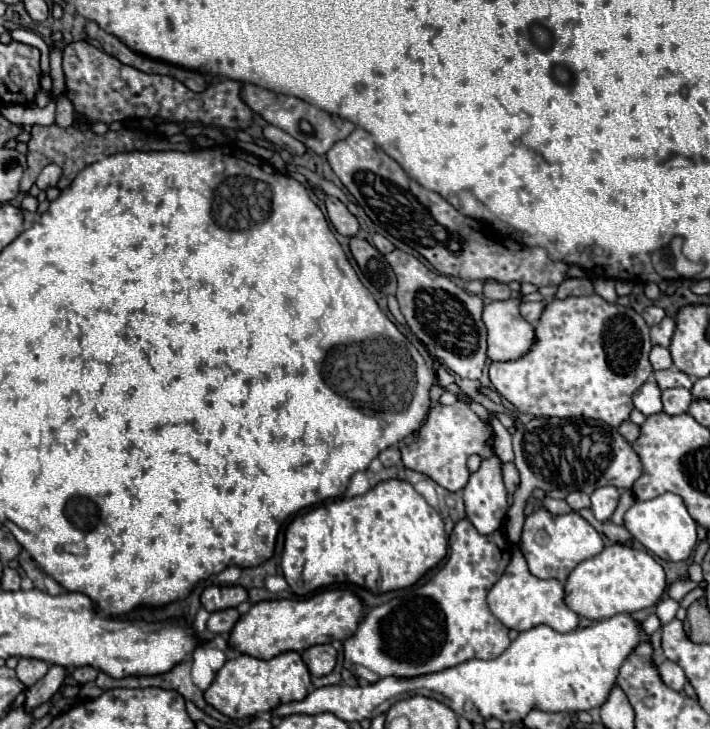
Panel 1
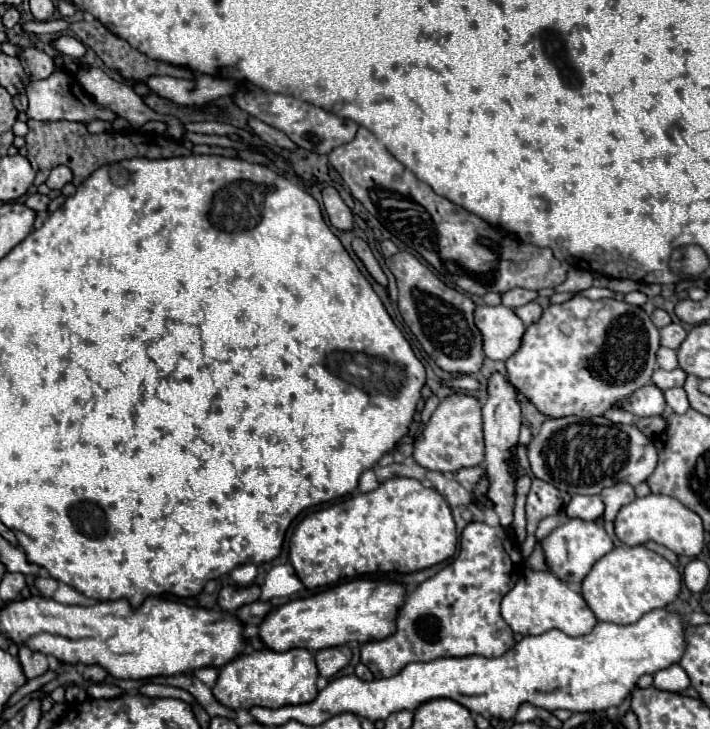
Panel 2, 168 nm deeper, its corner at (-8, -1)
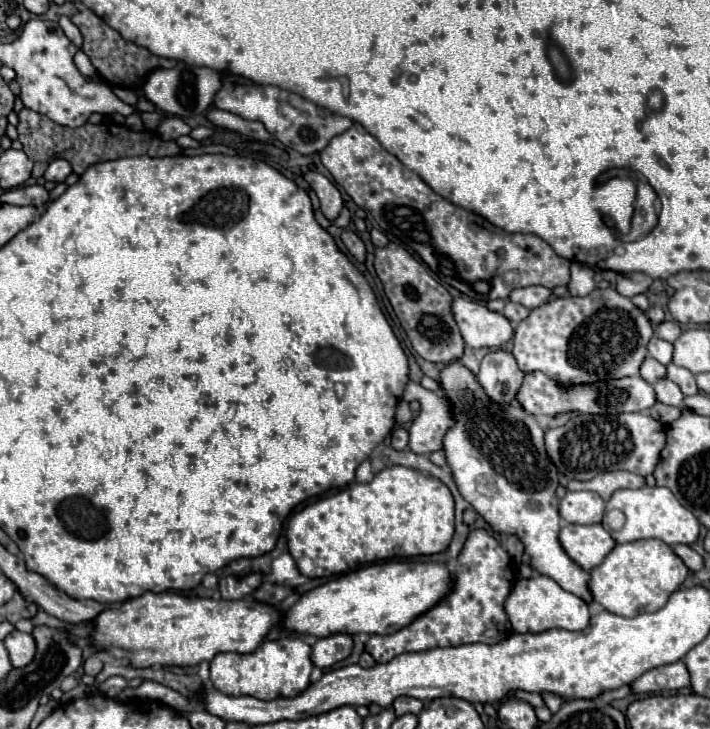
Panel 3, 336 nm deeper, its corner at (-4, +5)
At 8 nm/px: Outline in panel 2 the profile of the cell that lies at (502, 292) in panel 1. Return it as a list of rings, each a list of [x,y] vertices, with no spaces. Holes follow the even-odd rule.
[[[517,287],[517,289],[511,289],[505,295],[501,295],[501,299],[503,299],[505,307],[515,309],[515,307],[521,307],[521,305],[527,305],[527,303],[535,301],[537,295],[539,295],[537,291],[527,291],[527,289],[519,289]]]

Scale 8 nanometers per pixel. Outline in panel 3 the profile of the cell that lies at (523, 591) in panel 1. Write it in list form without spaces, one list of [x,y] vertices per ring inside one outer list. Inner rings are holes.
[[[547,575],[519,579],[509,597],[505,599],[505,613],[517,633],[541,633],[553,627],[567,631],[583,631],[589,625],[589,605],[581,597],[561,589],[559,583],[555,583]]]

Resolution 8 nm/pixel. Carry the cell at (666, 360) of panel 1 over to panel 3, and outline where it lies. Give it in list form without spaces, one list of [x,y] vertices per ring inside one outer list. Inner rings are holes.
[[[657,335],[649,341],[649,345],[647,345],[647,349],[649,349],[649,355],[653,357],[653,359],[657,359],[659,363],[663,363],[663,365],[667,365],[667,363],[671,363],[671,355],[673,355],[673,345],[669,343],[669,341],[663,341],[663,339],[659,339]]]

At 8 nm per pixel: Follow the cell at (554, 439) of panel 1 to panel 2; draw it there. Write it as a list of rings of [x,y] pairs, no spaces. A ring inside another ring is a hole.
[[[563,417],[563,419],[547,419],[539,433],[533,437],[529,443],[529,463],[531,471],[535,477],[551,483],[559,491],[567,491],[571,495],[583,493],[583,495],[597,495],[601,489],[615,485],[617,481],[627,481],[631,485],[637,485],[645,481],[657,467],[657,449],[653,441],[643,435],[633,423],[631,425],[621,425],[621,423],[611,423],[605,417]]]

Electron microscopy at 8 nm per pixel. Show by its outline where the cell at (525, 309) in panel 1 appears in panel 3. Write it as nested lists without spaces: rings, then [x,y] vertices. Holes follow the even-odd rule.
[[[507,301],[503,315],[505,315],[511,323],[519,323],[519,321],[523,321],[523,319],[529,315],[529,309],[525,309],[523,305],[517,305],[517,303],[513,303],[513,301]]]

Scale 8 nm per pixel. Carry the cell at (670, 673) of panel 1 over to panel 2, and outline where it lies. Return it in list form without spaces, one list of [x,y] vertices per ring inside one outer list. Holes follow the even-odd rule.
[[[671,665],[671,667],[661,669],[653,675],[653,687],[661,689],[661,691],[681,693],[689,687],[689,677],[679,665]]]

